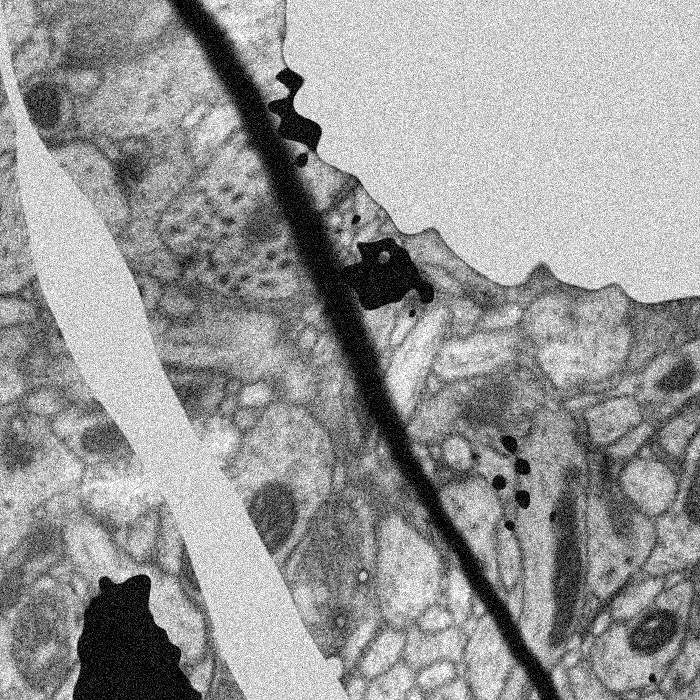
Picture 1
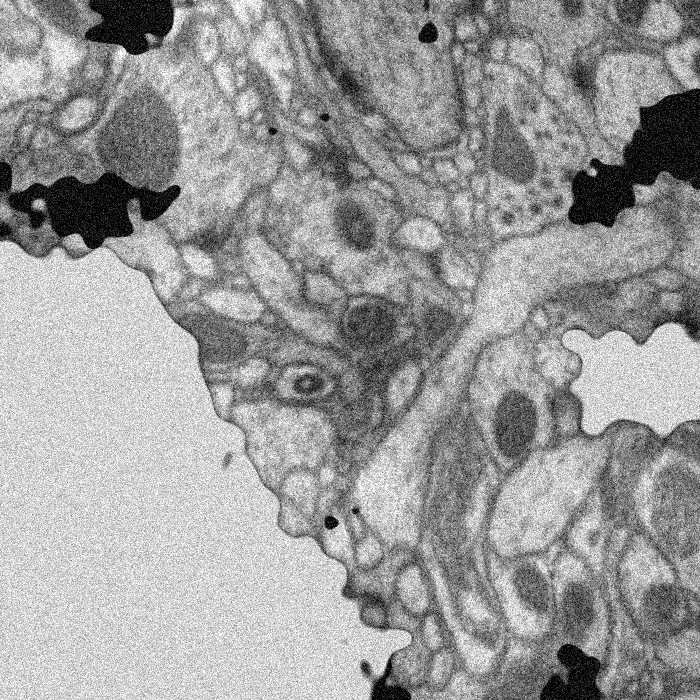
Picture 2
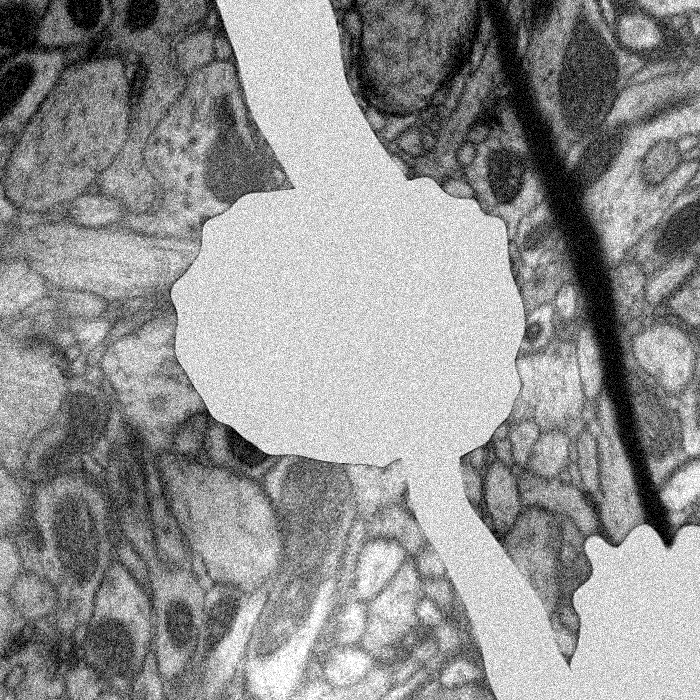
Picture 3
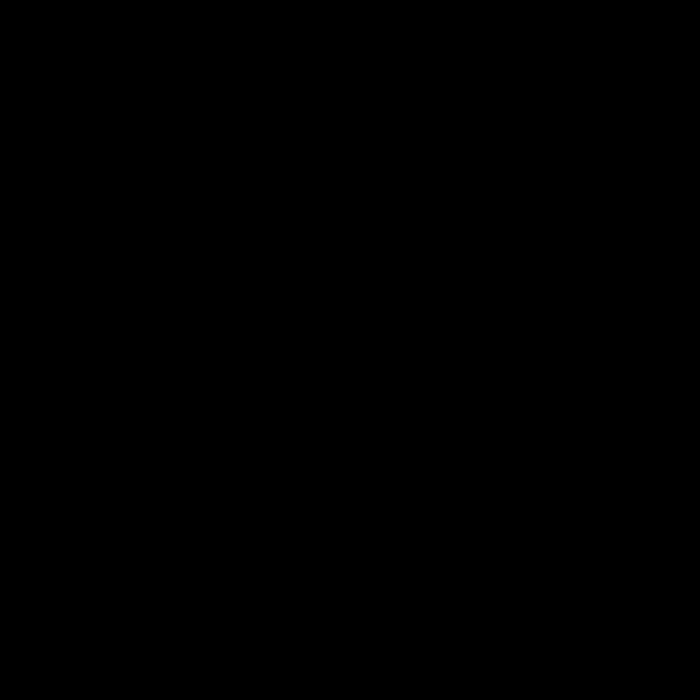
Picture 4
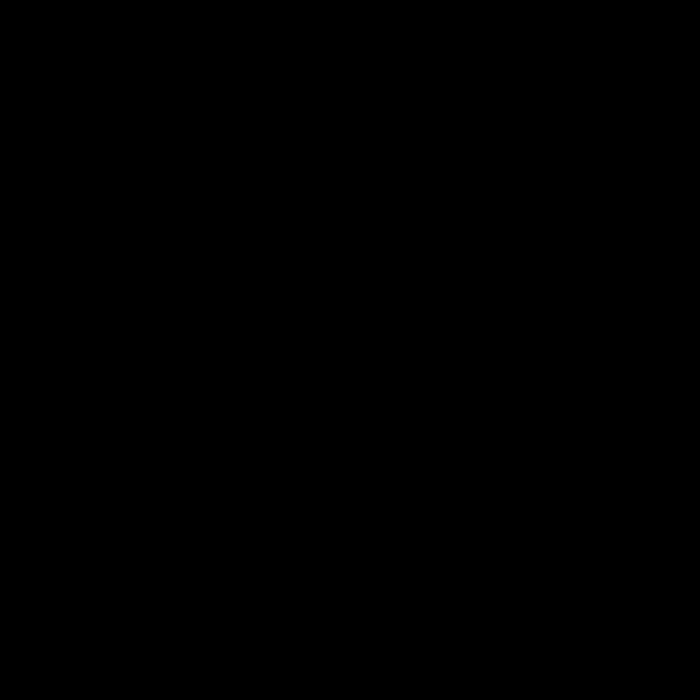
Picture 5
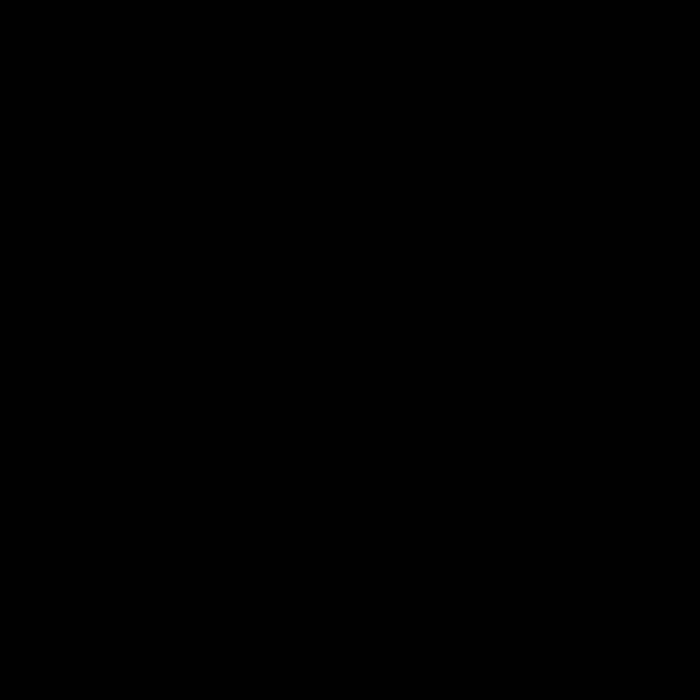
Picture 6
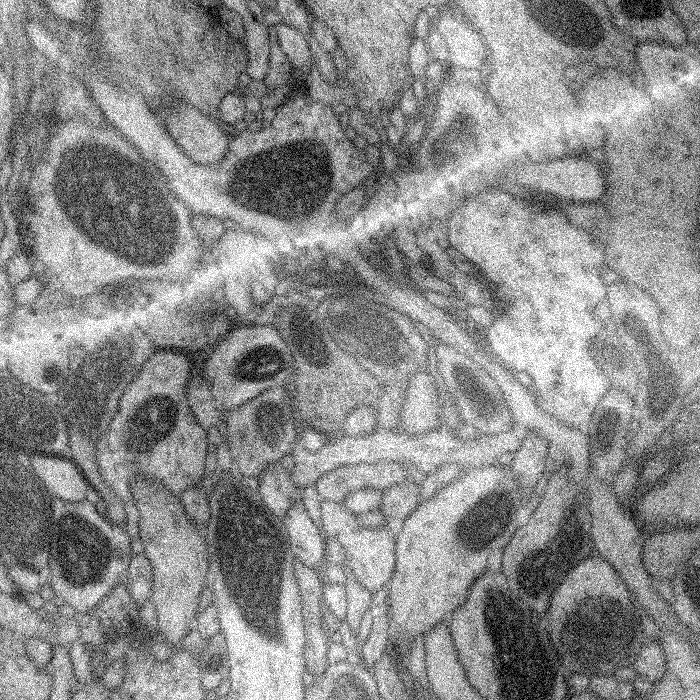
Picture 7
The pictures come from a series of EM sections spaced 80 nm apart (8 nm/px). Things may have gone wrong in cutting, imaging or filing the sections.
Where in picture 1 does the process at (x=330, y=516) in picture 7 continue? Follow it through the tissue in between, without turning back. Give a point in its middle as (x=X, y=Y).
(x=385, y=649)

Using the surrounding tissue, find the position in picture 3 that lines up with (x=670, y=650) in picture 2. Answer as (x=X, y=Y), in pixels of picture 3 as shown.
(x=107, y=682)

